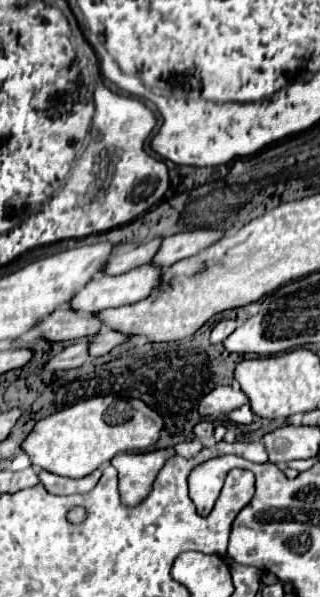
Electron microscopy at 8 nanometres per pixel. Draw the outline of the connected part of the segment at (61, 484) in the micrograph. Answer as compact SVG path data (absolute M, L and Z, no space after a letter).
M101 469L93 471L91 475L87 477L81 477L81 479L69 479L69 477L59 477L59 475L53 475L49 471L39 471L39 481L45 485L45 489L49 493L54 495L77 495L77 493L87 493L91 491L97 481L101 477Z

